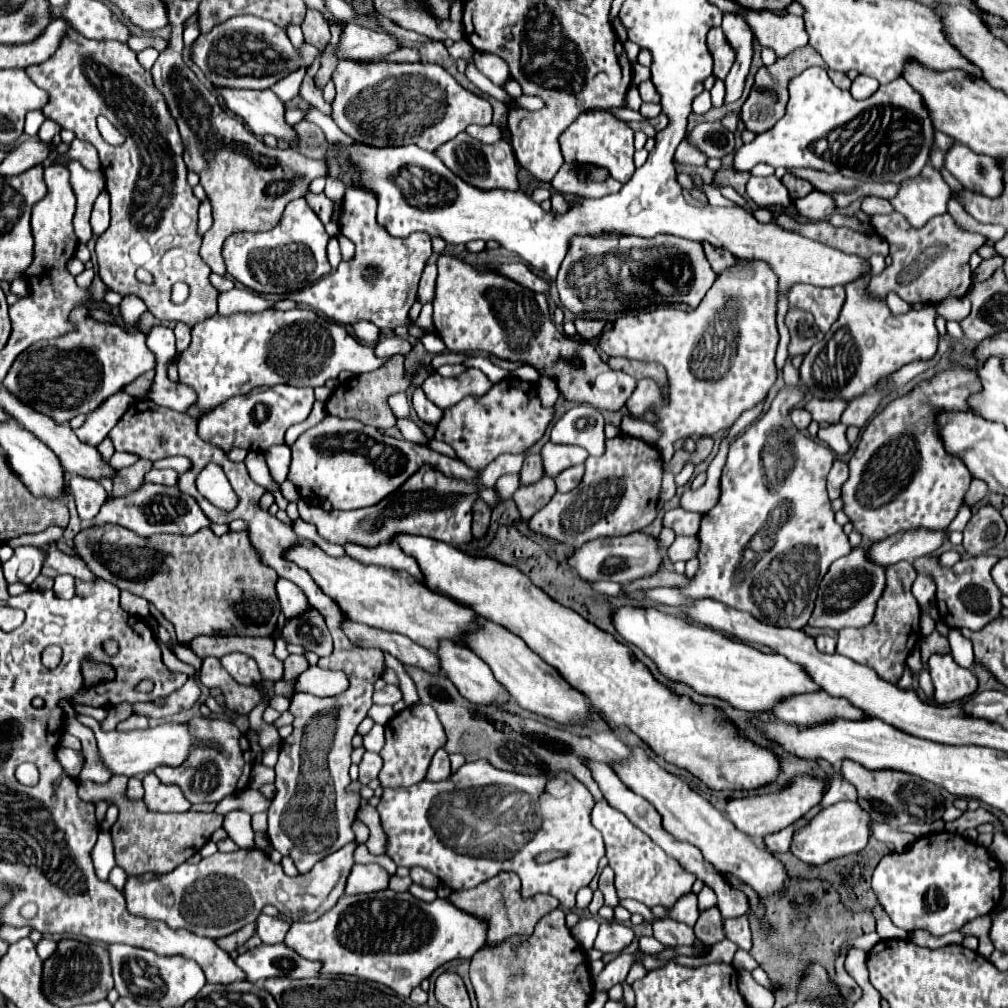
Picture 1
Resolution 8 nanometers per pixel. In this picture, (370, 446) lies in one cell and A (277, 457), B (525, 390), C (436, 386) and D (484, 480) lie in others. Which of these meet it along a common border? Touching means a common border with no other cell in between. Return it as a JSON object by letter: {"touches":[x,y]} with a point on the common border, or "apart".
{"A":{"touches":[290,462]},"B":{"touches":[466,464]},"C":"apart","D":{"touches":[369,505]}}

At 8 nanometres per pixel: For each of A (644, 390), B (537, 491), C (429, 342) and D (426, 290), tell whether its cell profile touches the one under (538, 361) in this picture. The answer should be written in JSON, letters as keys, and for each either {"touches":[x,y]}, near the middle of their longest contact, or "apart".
{"A":{"touches":[630,394]},"B":"apart","C":{"touches":[441,340]},"D":{"touches":[435,279]}}

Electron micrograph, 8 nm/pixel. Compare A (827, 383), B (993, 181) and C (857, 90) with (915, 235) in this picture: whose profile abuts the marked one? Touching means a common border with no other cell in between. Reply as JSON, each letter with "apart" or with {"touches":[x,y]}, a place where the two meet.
{"A":{"touches":[868,294]},"B":"apart","C":"apart"}

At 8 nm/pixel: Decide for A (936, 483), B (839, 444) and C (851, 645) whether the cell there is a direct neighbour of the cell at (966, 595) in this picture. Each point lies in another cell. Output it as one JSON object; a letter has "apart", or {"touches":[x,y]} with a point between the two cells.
{"A":"apart","B":"apart","C":{"touches":[914,568]}}

